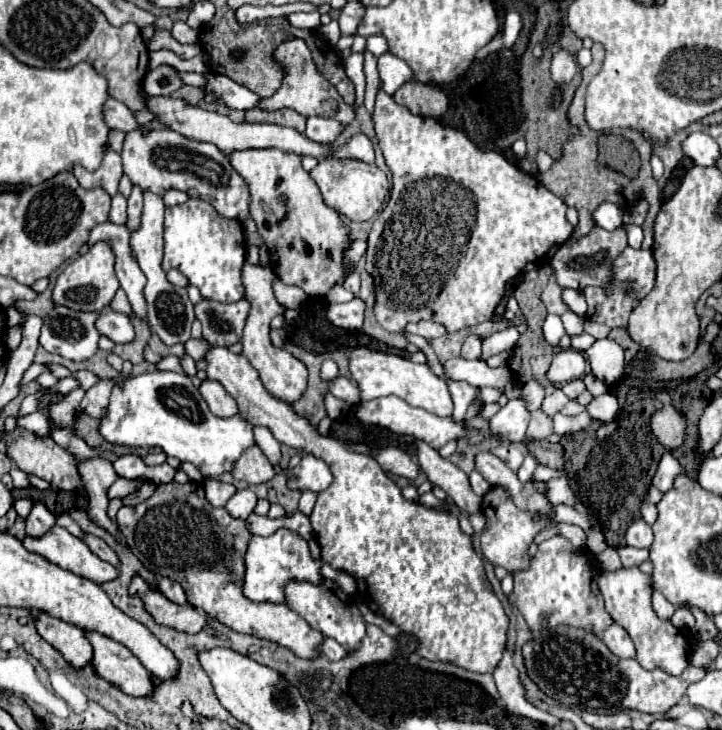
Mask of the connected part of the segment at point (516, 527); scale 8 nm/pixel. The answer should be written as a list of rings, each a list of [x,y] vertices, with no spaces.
[[[491,487],[489,489],[489,493],[483,497],[483,513],[487,515],[487,521],[489,521],[489,529],[481,535],[483,555],[493,565],[501,565],[511,573],[525,569],[529,565],[527,547],[531,545],[533,537],[545,527],[545,519],[533,521],[533,513],[517,509],[515,503],[509,499],[509,495],[505,495],[503,487]]]

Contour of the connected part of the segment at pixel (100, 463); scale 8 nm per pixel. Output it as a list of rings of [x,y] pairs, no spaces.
[[[87,459],[87,461],[81,461],[79,467],[81,467],[81,477],[85,483],[85,489],[89,493],[89,507],[87,507],[89,519],[93,523],[97,523],[99,527],[107,529],[117,541],[121,541],[119,529],[115,527],[111,517],[107,515],[107,503],[109,503],[107,491],[117,480],[117,473],[115,473],[111,461]]]

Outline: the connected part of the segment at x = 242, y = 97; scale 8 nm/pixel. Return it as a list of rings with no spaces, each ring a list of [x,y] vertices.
[[[207,75],[207,87],[205,93],[213,93],[221,105],[227,105],[229,109],[253,109],[259,101],[259,95],[249,91],[247,87],[241,87],[227,75]]]

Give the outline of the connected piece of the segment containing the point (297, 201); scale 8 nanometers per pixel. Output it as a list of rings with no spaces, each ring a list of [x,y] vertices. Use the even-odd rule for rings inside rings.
[[[245,149],[229,153],[233,169],[245,179],[251,193],[251,219],[257,223],[259,235],[265,239],[271,253],[271,269],[275,275],[287,283],[301,287],[307,295],[325,295],[343,275],[341,275],[341,251],[349,243],[349,233],[339,219],[339,213],[327,207],[321,199],[317,183],[301,167],[297,153],[285,153],[281,149]]]

